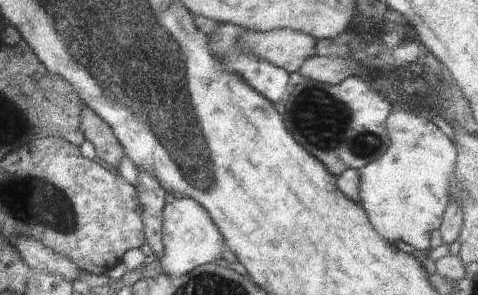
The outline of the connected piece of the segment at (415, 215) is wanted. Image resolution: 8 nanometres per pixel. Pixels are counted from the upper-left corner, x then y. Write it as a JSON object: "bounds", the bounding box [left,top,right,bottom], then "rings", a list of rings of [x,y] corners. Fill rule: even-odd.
{"bounds":[358,107,455,249],"rings":[[[394,107],[387,117],[386,130],[389,133],[390,148],[370,164],[363,165],[358,170],[359,175],[359,207],[371,213],[374,228],[383,237],[393,241],[405,241],[415,249],[429,247],[429,223],[431,231],[441,227],[443,211],[447,205],[449,195],[449,179],[455,169],[455,145],[449,137],[435,125],[429,116],[421,117],[413,111],[401,107]]]}

